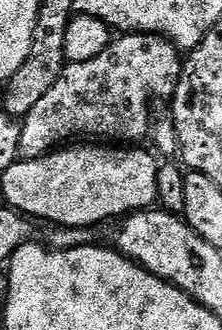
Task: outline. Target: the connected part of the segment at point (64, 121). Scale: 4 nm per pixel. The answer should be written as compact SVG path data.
M124 32L119 36L113 37L111 44L106 48L106 52L101 52L99 56L94 56L94 60L86 60L82 64L67 63L62 72L62 76L58 76L58 84L54 84L54 88L50 88L50 92L46 92L46 96L42 96L42 100L38 100L38 105L33 108L22 119L20 128L20 158L41 158L44 154L50 154L53 150L63 147L65 144L71 143L73 140L107 140L112 144L140 144L143 138L149 137L150 131L154 126L154 117L152 118L152 101L155 98L171 99L176 92L176 86L180 82L180 73L184 71L184 62L182 61L181 51L176 49L171 40L163 38L160 34L142 34L139 32Z

